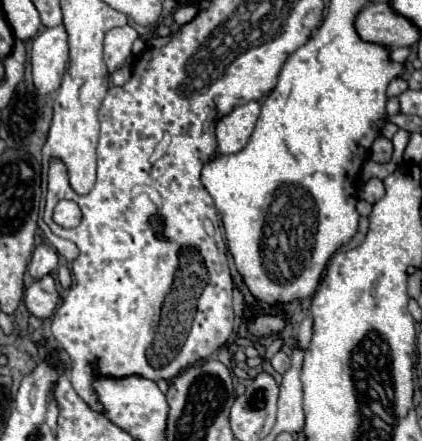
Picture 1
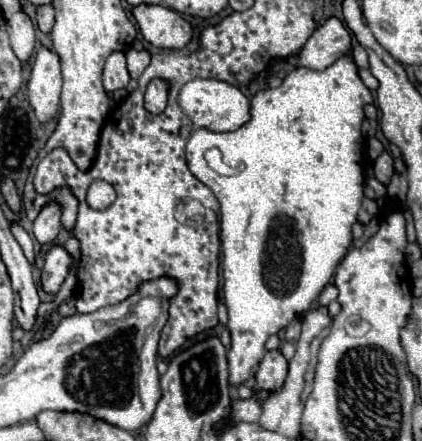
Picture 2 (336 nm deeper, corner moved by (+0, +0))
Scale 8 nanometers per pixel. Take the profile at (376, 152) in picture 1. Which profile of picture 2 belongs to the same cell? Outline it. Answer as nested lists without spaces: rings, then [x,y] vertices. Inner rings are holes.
[[[384,150],[384,152],[378,156],[378,160],[374,162],[374,174],[376,174],[376,178],[378,178],[380,182],[384,182],[384,184],[390,182],[392,174],[394,174],[394,168],[392,168],[392,156],[390,156],[386,150]]]

